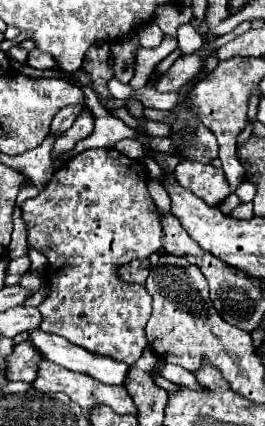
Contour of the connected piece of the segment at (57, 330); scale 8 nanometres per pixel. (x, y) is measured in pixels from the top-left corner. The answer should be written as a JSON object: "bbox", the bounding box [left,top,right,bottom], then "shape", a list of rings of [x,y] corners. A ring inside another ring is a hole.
{"bbox":[21,149,163,365],"shape":[[[89,149],[89,151],[83,151],[81,155],[75,155],[73,159],[69,159],[63,167],[59,167],[53,177],[47,181],[45,189],[33,197],[33,199],[27,199],[23,205],[21,205],[21,211],[23,211],[23,221],[27,225],[27,243],[29,243],[29,249],[37,249],[39,253],[43,253],[47,257],[47,267],[45,267],[45,281],[49,283],[49,293],[47,297],[43,299],[43,303],[37,307],[43,315],[41,319],[41,329],[47,331],[47,333],[55,333],[55,335],[61,335],[65,337],[67,341],[71,341],[73,345],[79,345],[95,355],[103,355],[103,357],[113,357],[115,361],[125,361],[127,365],[133,365],[143,349],[147,347],[147,337],[145,337],[145,325],[151,317],[151,295],[147,293],[145,285],[131,285],[131,283],[125,283],[117,271],[121,265],[133,261],[133,259],[147,259],[151,253],[159,251],[161,249],[161,237],[163,237],[163,229],[161,229],[161,223],[159,223],[159,215],[153,213],[153,199],[147,191],[147,173],[143,169],[143,165],[139,161],[133,161],[125,155],[121,155],[117,149]]]}

